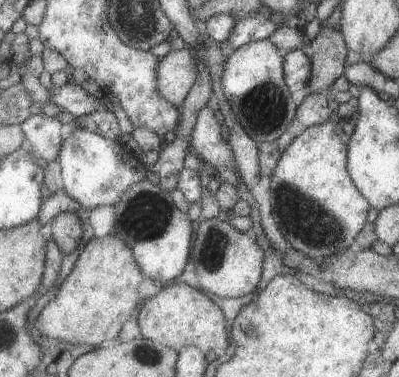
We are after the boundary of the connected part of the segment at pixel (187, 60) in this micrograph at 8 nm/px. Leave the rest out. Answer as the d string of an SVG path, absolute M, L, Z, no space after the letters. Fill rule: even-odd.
M190 48L174 50L165 58L160 58L159 90L179 108L198 81L199 61Z

